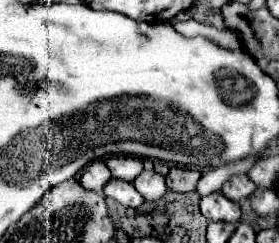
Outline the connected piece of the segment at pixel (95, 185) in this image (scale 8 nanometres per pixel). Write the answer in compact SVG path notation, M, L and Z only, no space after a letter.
M99 158L99 160L91 162L91 164L83 170L79 182L81 182L87 190L103 192L103 186L107 184L109 178L111 178L111 174L109 174L109 170L107 170L107 164L105 164L103 158Z

